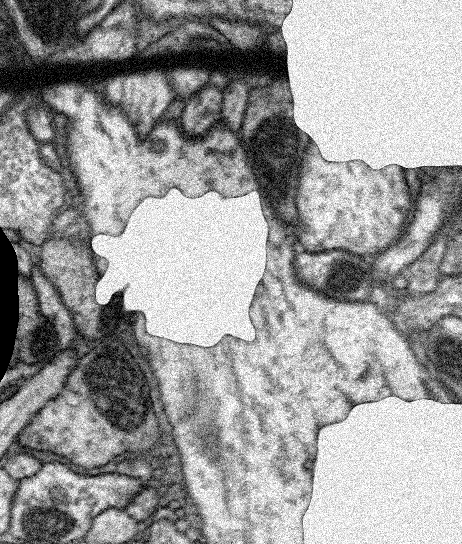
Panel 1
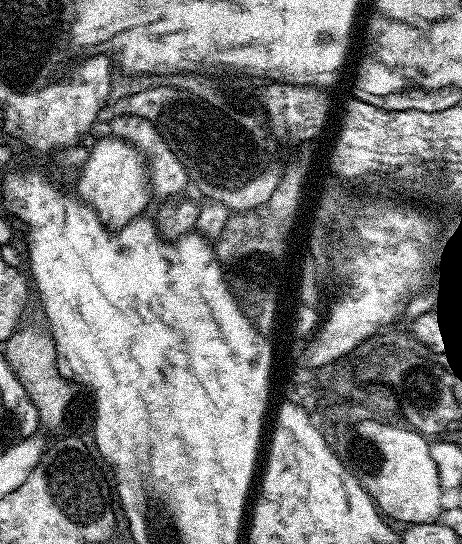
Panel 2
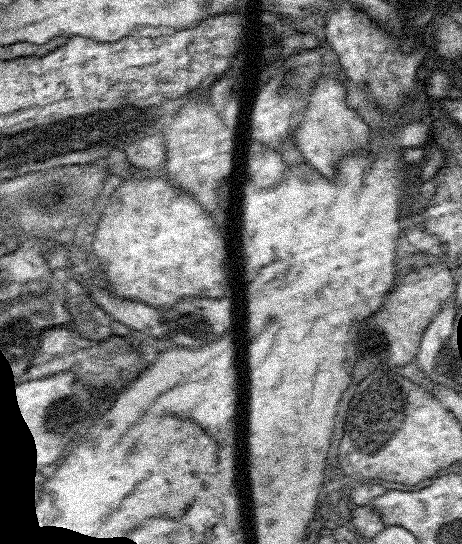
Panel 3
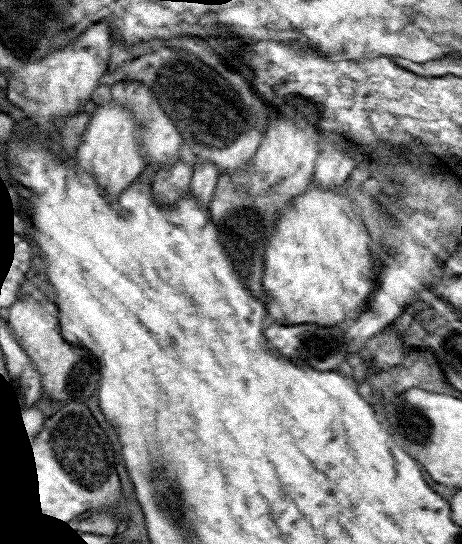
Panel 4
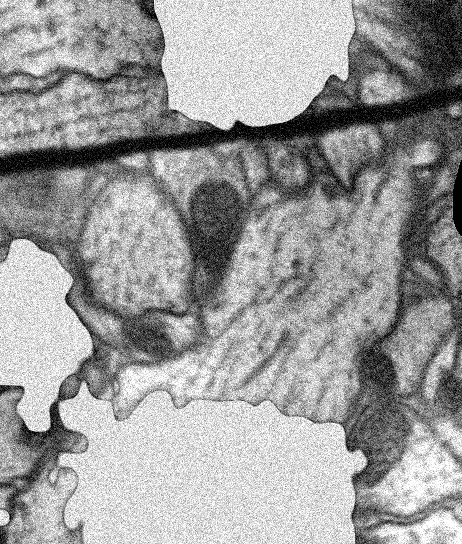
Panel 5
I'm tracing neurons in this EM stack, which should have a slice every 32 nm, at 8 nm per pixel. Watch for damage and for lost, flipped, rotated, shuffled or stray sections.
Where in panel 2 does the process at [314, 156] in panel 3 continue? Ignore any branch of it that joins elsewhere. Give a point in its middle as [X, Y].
[115, 180]

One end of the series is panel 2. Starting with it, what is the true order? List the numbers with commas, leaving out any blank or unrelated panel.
2, 4, 1, 5, 3

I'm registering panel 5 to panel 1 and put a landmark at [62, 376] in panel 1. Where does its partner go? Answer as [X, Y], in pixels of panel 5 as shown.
[432, 425]

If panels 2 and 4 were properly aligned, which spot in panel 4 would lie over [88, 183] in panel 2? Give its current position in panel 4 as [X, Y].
[87, 147]

